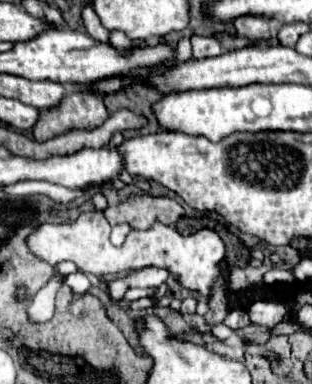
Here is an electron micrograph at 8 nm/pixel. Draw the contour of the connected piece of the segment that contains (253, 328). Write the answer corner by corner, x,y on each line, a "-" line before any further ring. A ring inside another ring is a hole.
250,324
236,333
244,341
253,344
265,344
270,339
270,329
256,324

